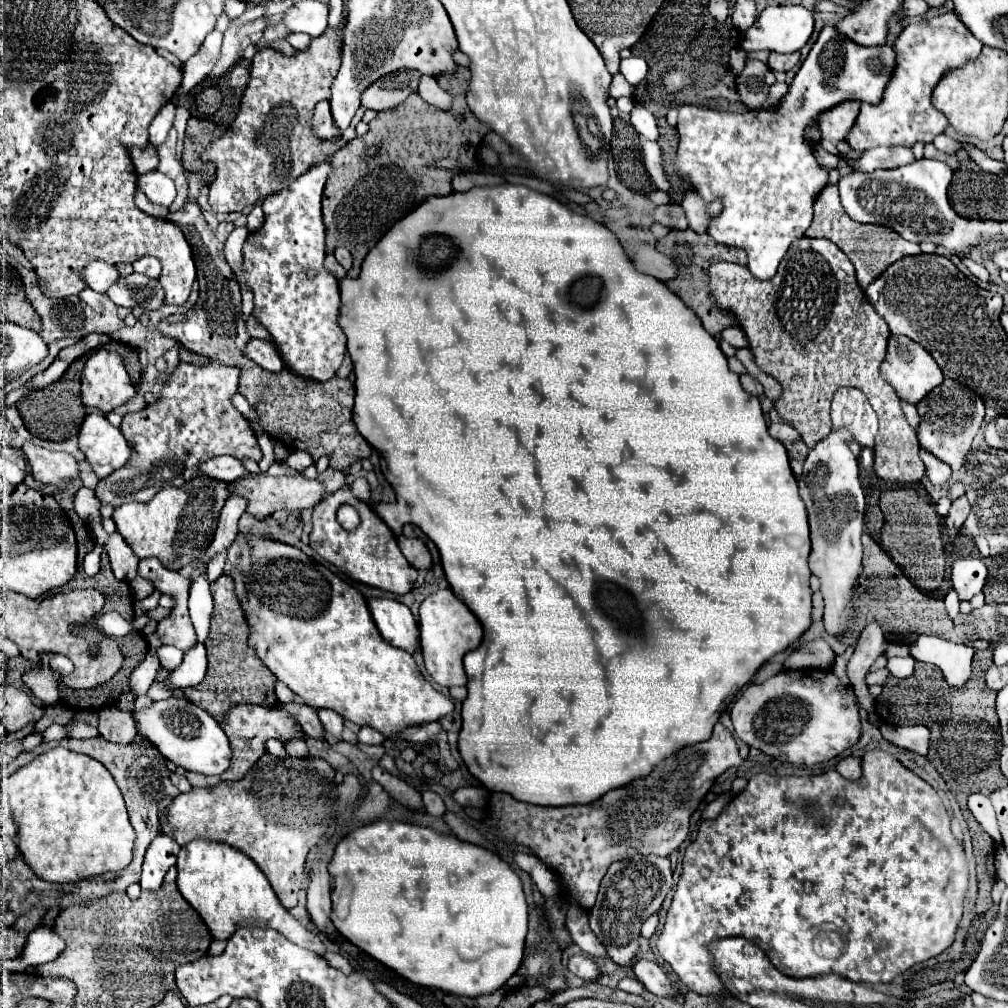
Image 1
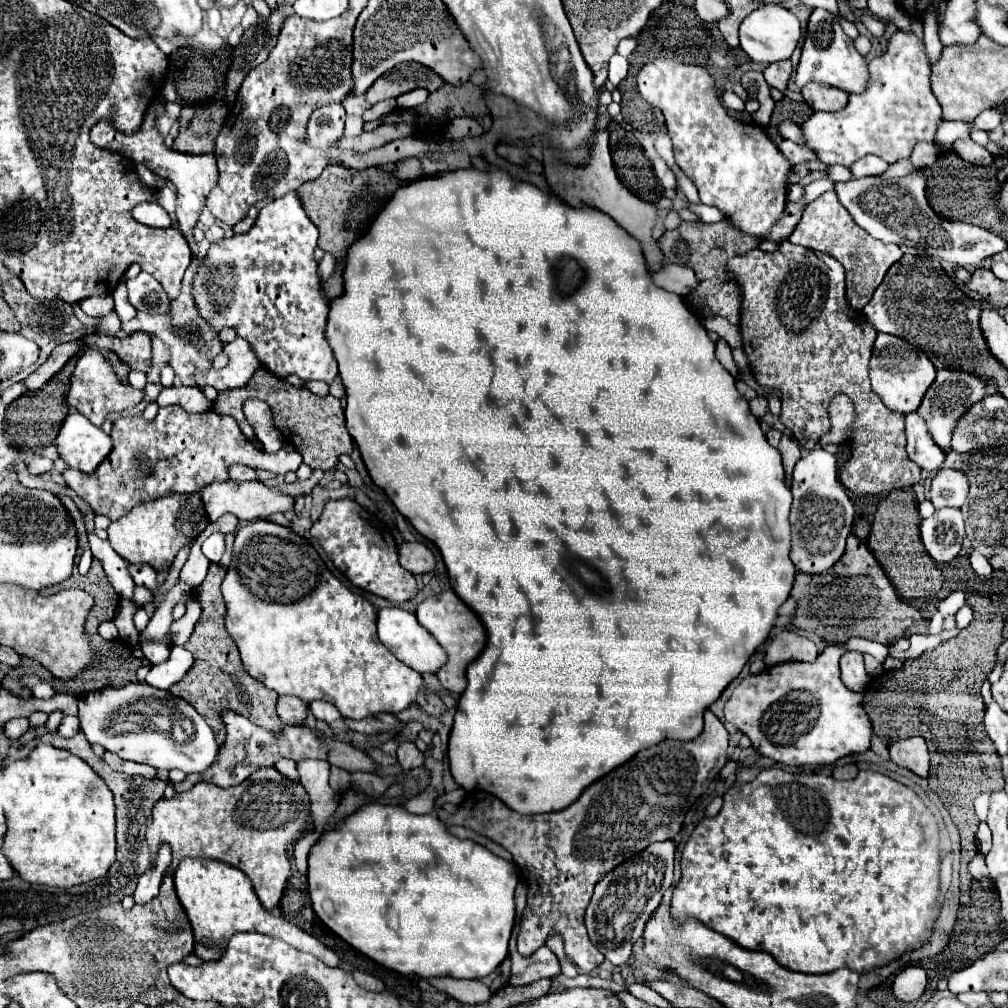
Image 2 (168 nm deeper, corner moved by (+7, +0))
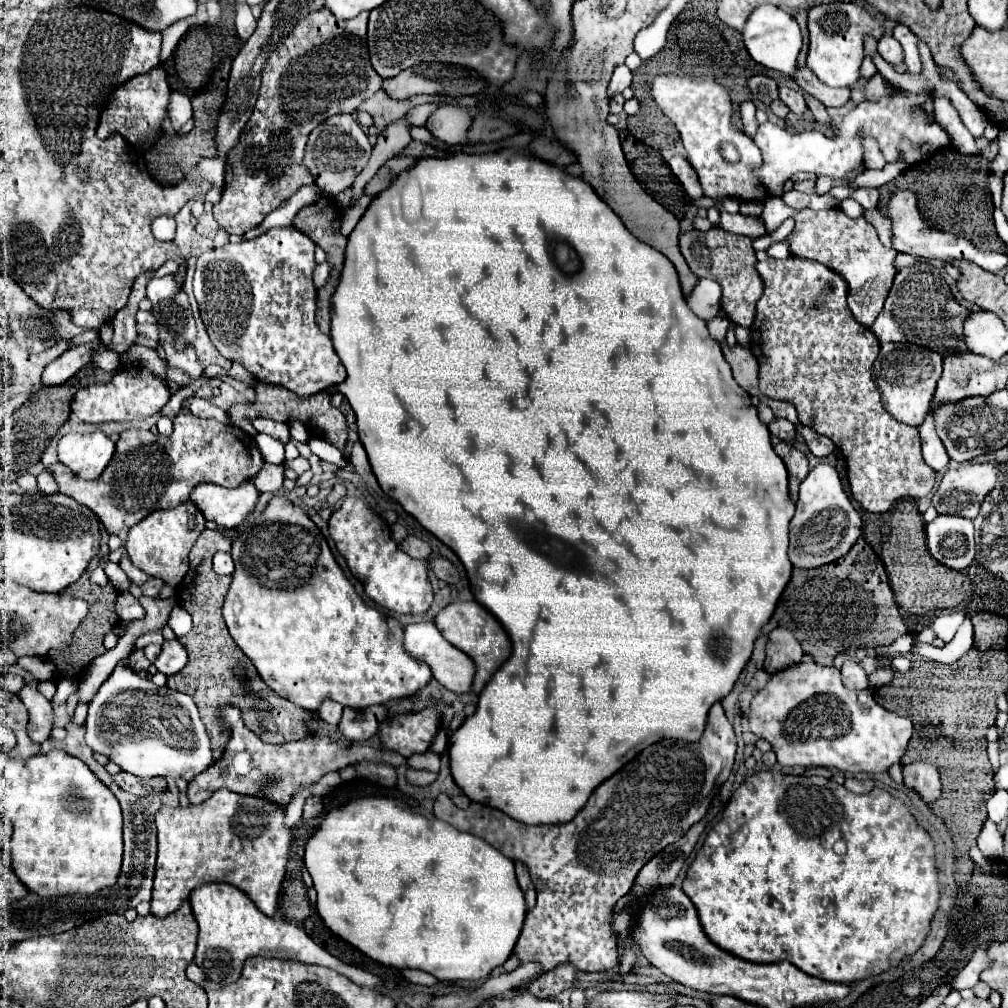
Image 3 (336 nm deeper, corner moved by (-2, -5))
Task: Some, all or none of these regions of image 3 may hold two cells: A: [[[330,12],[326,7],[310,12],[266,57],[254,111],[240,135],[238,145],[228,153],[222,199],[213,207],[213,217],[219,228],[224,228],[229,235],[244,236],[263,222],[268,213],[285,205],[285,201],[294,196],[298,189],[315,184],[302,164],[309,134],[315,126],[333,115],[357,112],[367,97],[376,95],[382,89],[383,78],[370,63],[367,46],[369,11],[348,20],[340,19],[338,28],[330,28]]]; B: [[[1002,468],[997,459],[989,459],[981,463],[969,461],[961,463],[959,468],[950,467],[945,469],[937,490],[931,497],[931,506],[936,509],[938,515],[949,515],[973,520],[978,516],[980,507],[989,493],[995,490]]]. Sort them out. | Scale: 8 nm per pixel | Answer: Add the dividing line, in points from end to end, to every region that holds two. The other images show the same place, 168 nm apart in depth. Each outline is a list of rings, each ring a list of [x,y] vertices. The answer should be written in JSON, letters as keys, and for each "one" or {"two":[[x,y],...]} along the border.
{"A":"one","B":"one"}

